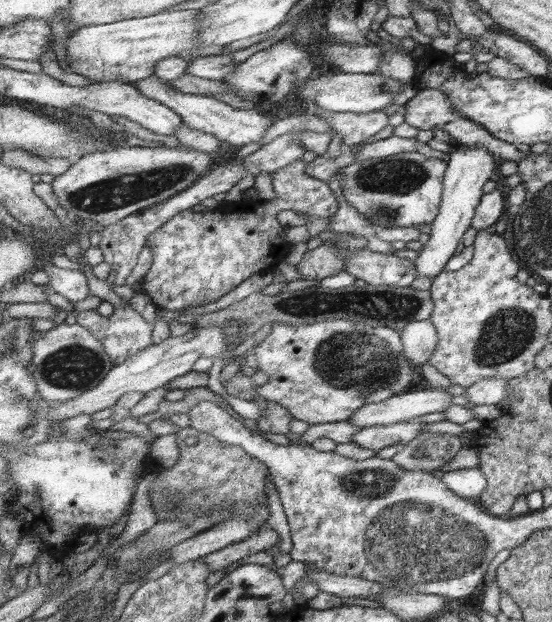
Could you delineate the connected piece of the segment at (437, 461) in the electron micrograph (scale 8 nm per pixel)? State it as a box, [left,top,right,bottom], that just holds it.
[391,432,463,470]

